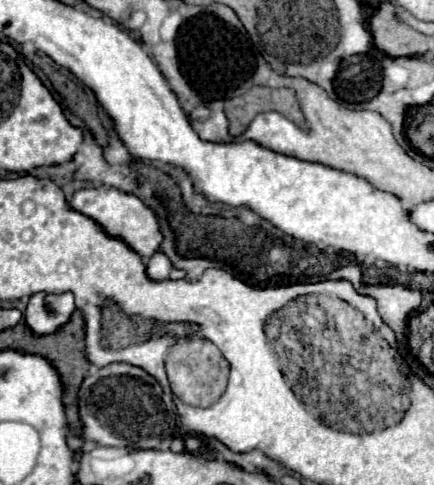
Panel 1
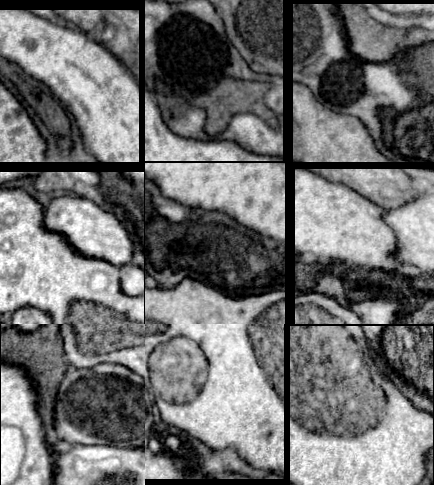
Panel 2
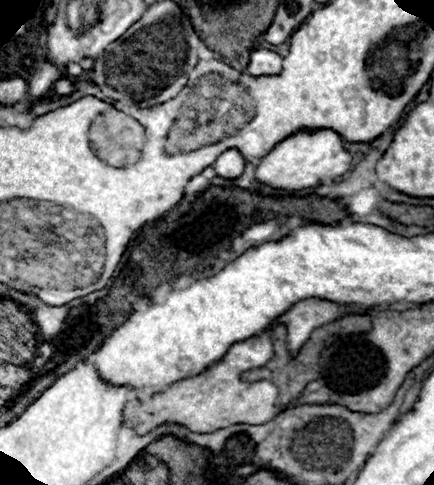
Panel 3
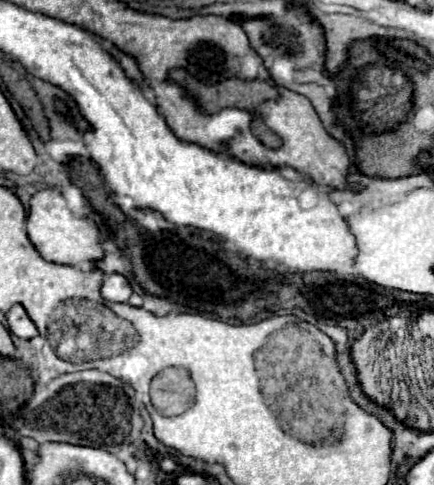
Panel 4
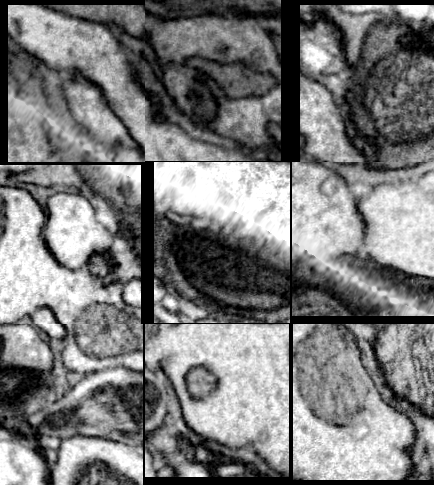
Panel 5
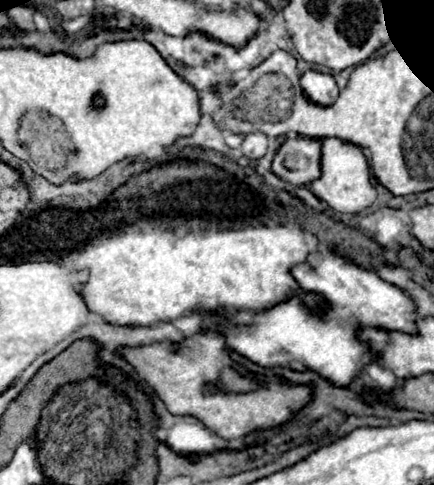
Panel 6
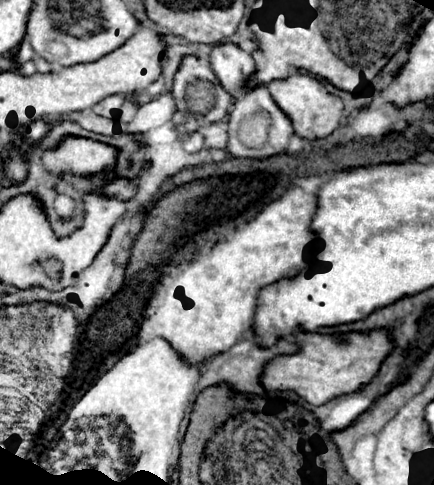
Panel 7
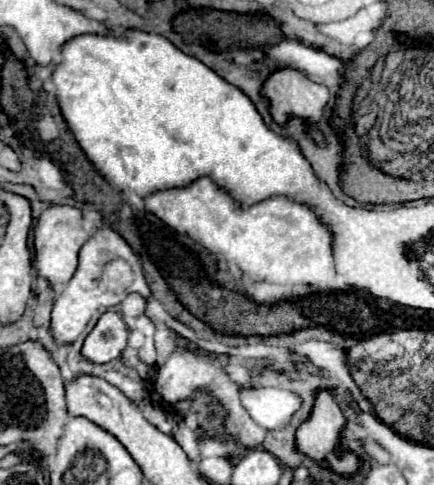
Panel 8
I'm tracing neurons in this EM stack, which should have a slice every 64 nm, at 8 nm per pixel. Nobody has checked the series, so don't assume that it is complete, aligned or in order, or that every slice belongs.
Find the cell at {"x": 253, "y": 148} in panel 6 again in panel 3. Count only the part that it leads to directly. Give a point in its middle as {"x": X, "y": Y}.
{"x": 229, "y": 164}

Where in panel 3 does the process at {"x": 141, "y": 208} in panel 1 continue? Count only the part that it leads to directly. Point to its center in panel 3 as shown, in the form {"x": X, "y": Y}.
{"x": 303, "y": 159}

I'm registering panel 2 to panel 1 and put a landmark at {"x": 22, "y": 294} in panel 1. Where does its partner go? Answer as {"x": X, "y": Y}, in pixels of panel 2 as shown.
{"x": 5, "y": 304}

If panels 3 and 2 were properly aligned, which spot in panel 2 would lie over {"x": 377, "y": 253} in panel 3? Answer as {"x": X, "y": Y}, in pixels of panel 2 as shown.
{"x": 94, "y": 116}

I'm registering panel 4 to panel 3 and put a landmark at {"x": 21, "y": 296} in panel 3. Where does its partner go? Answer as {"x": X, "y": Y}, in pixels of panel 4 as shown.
{"x": 356, "y": 367}

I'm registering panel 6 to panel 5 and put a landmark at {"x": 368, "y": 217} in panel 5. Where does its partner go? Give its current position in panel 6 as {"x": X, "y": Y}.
{"x": 62, "y": 301}

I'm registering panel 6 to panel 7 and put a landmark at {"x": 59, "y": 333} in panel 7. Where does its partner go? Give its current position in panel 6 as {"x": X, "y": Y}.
{"x": 16, "y": 199}

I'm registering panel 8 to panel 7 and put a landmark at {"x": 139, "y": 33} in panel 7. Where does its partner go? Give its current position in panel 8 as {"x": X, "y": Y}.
{"x": 79, "y": 419}

